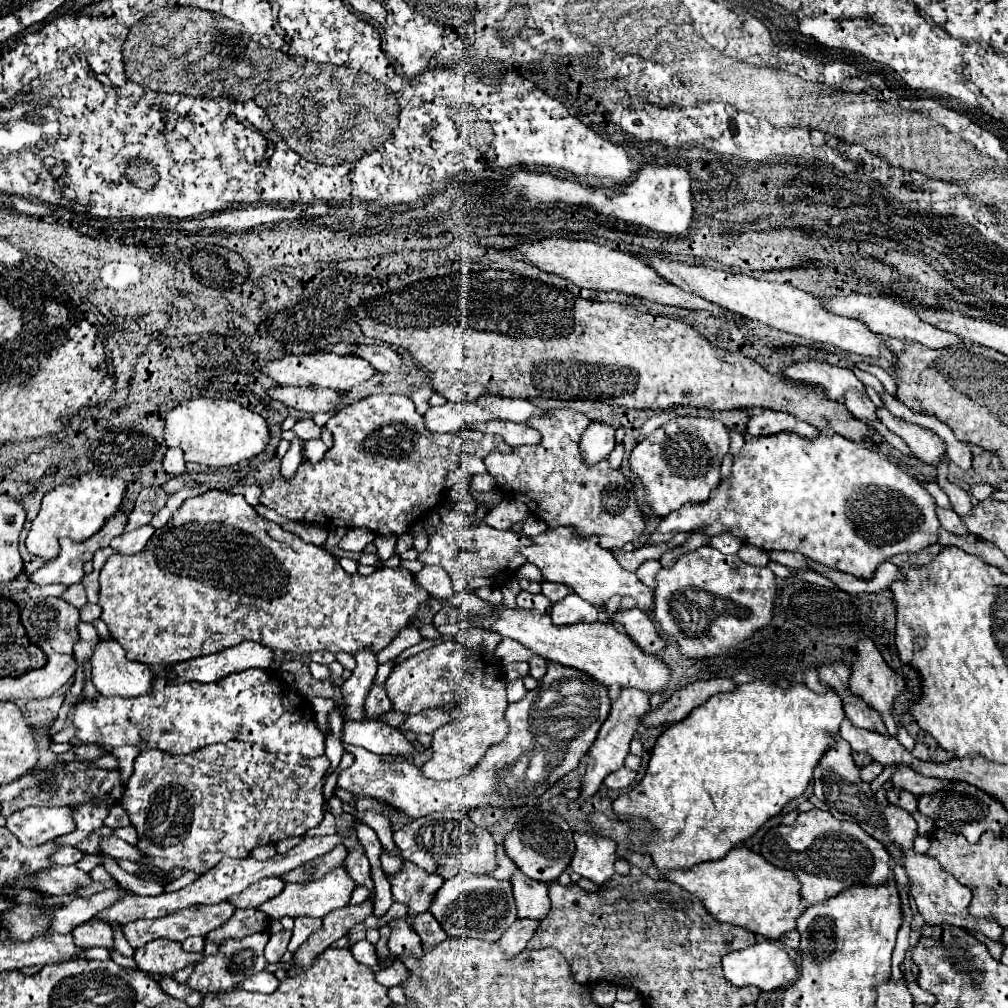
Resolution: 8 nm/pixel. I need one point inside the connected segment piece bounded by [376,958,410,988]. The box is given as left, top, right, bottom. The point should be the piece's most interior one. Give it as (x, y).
(394, 974)

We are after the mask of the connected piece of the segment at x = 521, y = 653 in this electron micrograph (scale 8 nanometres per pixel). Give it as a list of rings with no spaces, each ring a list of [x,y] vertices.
[[[502,638],[500,644],[496,646],[494,654],[496,654],[496,658],[503,666],[512,662],[528,662],[530,656],[532,656],[532,652],[528,648],[524,648],[520,642],[510,640],[510,638]]]

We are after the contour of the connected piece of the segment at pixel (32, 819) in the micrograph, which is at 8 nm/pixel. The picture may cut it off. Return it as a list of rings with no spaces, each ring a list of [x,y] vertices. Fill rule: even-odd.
[[[24,808],[6,818],[6,828],[24,844],[36,846],[56,836],[72,832],[72,816],[68,808]]]

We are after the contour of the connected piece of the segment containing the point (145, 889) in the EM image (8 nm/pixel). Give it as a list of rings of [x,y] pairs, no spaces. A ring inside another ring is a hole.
[[[100,853],[99,856],[104,858],[104,866],[106,871],[120,884],[132,894],[139,896],[156,896],[164,892],[164,887],[155,881],[145,881],[138,876],[131,875],[118,866],[116,860],[110,856]]]

